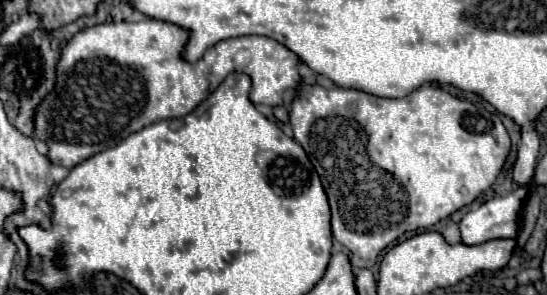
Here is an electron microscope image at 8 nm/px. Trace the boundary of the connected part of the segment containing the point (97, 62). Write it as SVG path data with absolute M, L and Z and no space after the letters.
M161 20L95 24L77 32L61 48L55 88L33 114L33 140L49 146L49 162L71 168L153 122L181 118L231 72L243 72L251 78L249 98L253 104L291 104L299 84L299 58L279 42L265 36L229 38L211 46L199 62L187 64L181 58L183 38L187 38L183 28Z

